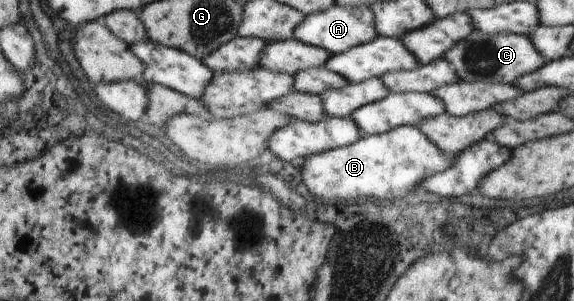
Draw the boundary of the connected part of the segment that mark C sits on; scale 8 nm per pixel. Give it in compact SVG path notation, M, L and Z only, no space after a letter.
M479 30L473 31L465 41L459 41L457 45L453 45L453 49L449 49L443 58L455 67L459 80L487 83L513 84L519 77L529 75L547 63L545 57L533 47L528 36L488 34Z

